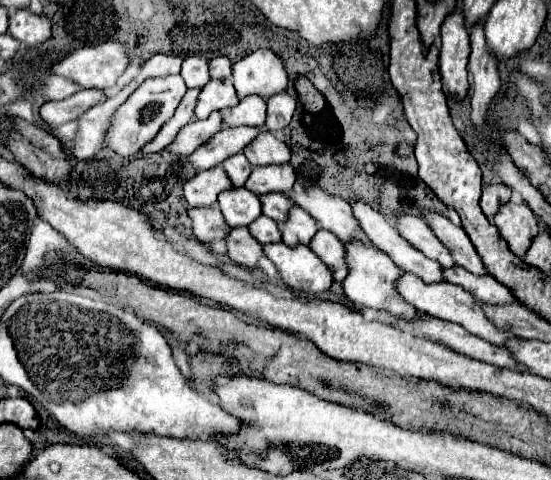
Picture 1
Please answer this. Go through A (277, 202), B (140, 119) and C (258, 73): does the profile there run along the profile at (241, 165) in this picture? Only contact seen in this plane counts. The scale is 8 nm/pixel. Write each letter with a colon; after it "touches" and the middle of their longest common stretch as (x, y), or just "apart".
A: apart
B: apart
C: apart

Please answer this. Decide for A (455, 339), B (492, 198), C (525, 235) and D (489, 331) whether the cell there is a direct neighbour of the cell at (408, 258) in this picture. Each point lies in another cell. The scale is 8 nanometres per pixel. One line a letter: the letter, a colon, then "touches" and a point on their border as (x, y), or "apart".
A: apart
B: apart
C: apart
D: touches (421, 278)

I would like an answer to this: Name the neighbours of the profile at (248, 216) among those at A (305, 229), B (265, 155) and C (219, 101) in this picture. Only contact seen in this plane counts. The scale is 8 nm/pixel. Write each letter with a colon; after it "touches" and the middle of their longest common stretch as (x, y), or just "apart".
A: apart
B: apart
C: apart

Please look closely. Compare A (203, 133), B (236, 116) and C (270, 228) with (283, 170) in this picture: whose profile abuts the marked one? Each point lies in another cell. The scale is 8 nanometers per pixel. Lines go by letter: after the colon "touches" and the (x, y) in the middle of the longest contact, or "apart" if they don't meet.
A: apart
B: apart
C: apart

